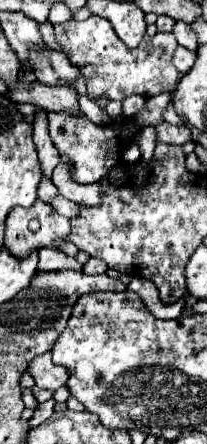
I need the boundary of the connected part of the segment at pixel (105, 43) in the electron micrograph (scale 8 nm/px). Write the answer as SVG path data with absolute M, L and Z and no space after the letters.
M91 16L83 22L69 20L63 24L55 24L55 38L63 52L69 56L69 62L83 72L87 80L87 94L91 96L91 100L97 100L101 96L105 96L107 100L125 100L131 94L151 98L163 92L173 92L177 88L179 72L171 62L177 44L171 32L145 36L137 48L127 48L113 32L109 20Z

